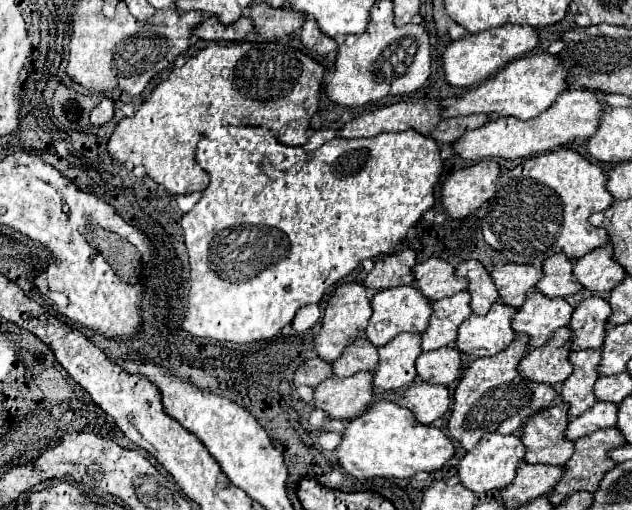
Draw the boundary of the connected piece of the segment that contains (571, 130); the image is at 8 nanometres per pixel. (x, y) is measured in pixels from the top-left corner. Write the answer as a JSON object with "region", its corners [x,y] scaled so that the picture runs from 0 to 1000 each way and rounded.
{"region":[[[911,175],[911,178],[896,178],[892,186],[883,190],[883,202],[870,210],[870,218],[861,218],[858,225],[826,237],[813,229],[788,229],[778,233],[772,245],[756,249],[744,261],[737,261],[728,276],[718,280],[718,296],[747,316],[763,316],[763,312],[823,312],[823,308],[839,308],[848,300],[864,300],[877,296],[883,288],[905,288],[915,280],[930,276],[949,249],[949,233],[959,214],[959,198],[946,190],[946,178],[934,175]]]}

